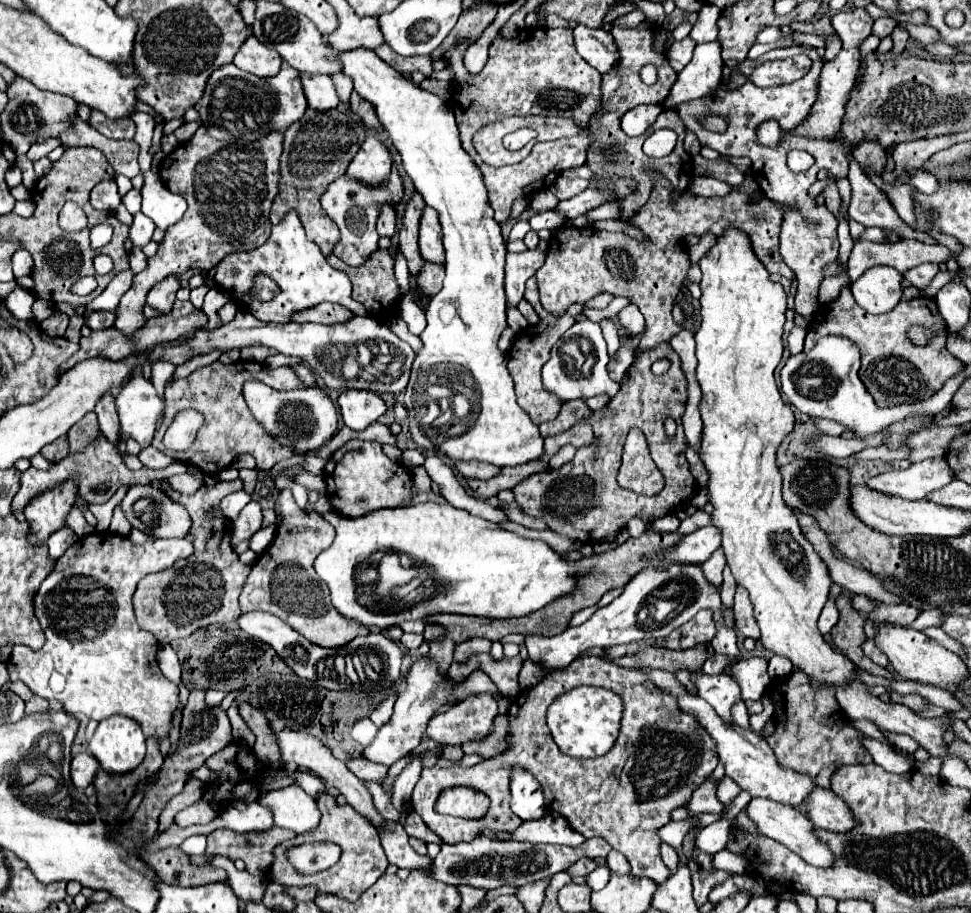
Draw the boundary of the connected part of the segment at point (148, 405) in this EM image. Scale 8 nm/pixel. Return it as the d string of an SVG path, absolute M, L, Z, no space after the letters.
M136 374L116 396L116 410L124 436L148 448L156 434L156 422L164 416L164 402L154 384Z

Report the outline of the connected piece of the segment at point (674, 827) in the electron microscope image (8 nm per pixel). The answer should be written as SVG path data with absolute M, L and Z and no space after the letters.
M670 822L670 824L666 824L666 826L662 826L662 828L658 830L658 836L662 838L662 842L670 844L678 853L680 861L685 865L687 865L687 858L683 851L682 842L684 836L686 836L690 830L692 830L692 824L690 824L690 822L688 822L688 824L686 824L686 822Z

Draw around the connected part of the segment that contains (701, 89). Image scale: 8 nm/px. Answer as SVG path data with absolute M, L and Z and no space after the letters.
M720 42L696 44L694 58L678 73L671 92L663 103L667 109L675 109L678 104L701 98L714 92L722 80L722 58Z

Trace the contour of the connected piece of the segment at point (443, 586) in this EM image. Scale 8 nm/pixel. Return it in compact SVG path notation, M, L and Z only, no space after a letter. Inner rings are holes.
M424 502L424 504L416 504L416 506L406 506L406 508L384 508L378 512L370 512L362 518L344 518L334 512L328 512L322 516L336 528L336 538L334 538L332 546L316 558L314 570L330 588L334 608L342 616L358 620L358 622L366 624L368 628L386 630L394 624L400 624L402 620L422 620L430 614L466 614L466 616L480 616L480 618L492 618L492 620L522 618L522 616L528 616L528 614L544 608L546 604L550 604L562 596L572 594L578 588L580 570L574 566L574 562L568 562L562 554L554 552L546 542L522 538L514 532L502 530L494 522L472 516L470 512L454 508L450 504ZM378 552L380 554L388 554L388 552L408 554L412 560L432 564L432 568L436 572L438 594L430 600L424 600L424 602L412 606L410 610L404 610L404 612L370 612L360 602L360 588L364 586L360 580L360 570L364 570L364 562Z

